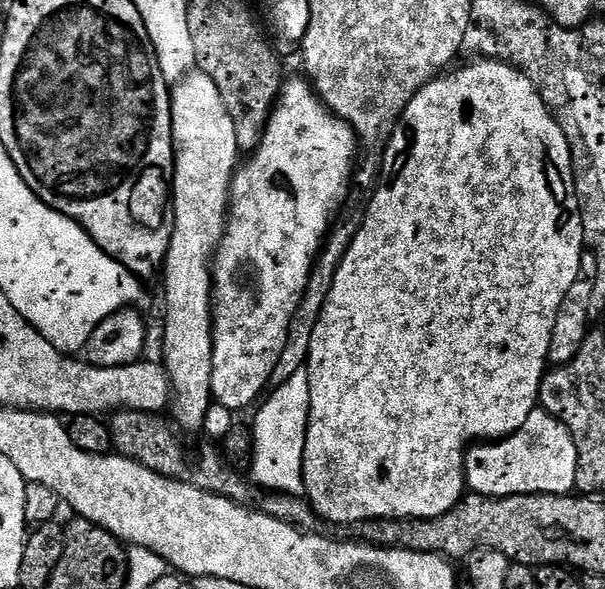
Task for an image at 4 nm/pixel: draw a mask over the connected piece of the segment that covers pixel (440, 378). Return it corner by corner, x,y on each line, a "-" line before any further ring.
478,58
475,64
470,64
467,68
458,68
455,72
449,72
427,80
423,88
410,99
408,106
402,111
401,118
394,125
393,132
389,133
388,141
390,140
390,145
387,146
386,157
382,160
382,177
378,180
378,189
375,190
374,197
371,198
370,205
366,208
366,213
360,216
360,223
354,232
352,242
336,270
332,290
328,290
324,310
320,310
316,330
312,330
310,359
308,361
310,417
306,427
302,486
305,499
310,501
310,507
323,521
328,520
332,524
355,524
355,526
358,526
368,520
431,520
455,508
462,501
468,488
465,470
466,451
471,441
475,438
481,438
483,441
493,442
503,436
510,436
520,426
524,426
524,422
528,422
530,415
539,407
538,388
542,384
542,377
548,371
552,326
556,326
556,310
560,310
560,302
564,302
564,294
568,294
568,290
572,290
572,286
582,274
582,254
586,235
582,229
582,208
578,205
578,192
574,189
574,155
570,152
570,143
564,134
564,130
558,124
556,117
551,114
549,106
544,102
542,93
538,91
538,85
534,77
521,67
497,58

